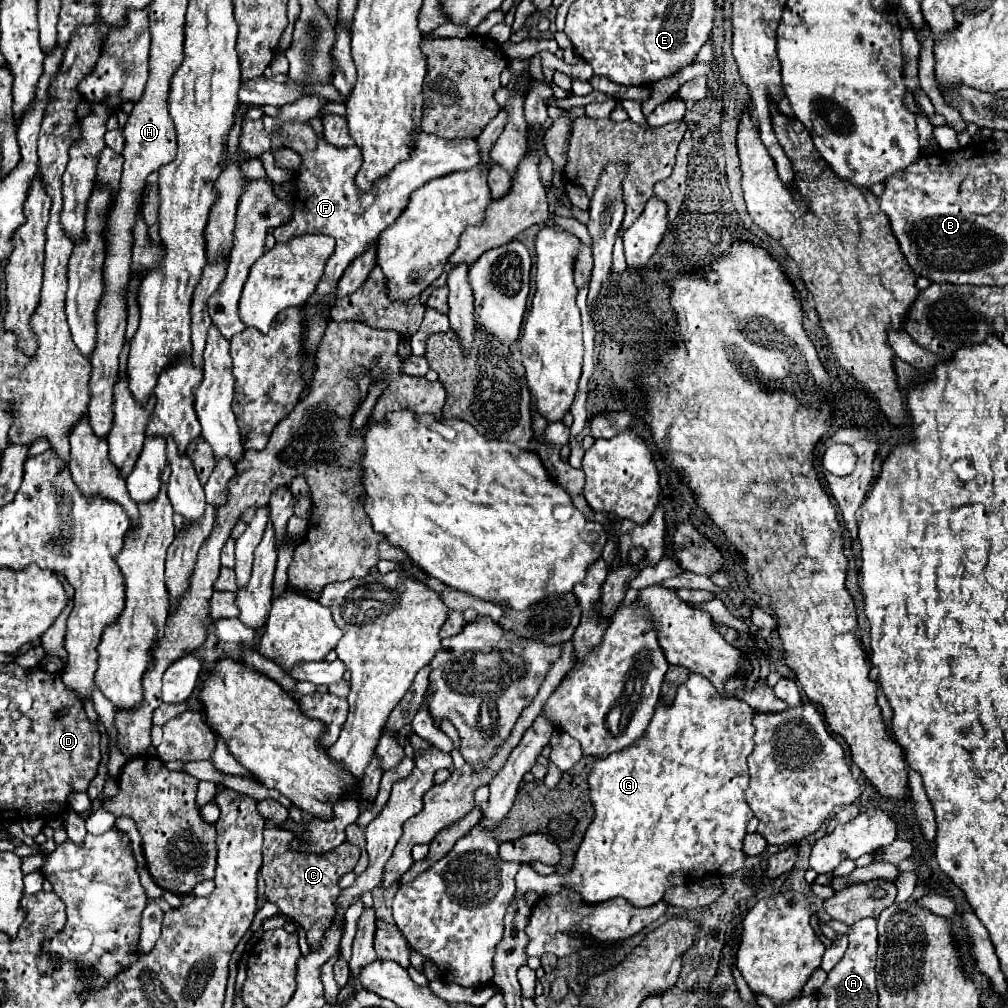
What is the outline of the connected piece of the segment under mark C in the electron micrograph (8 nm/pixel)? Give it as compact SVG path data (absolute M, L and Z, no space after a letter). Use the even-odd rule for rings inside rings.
M279 826L265 828L265 842L271 842L271 846L263 848L261 876L265 880L265 886L271 888L271 902L277 904L277 908L287 918L293 918L297 924L301 924L301 928L307 932L309 948L317 952L321 950L325 932L335 924L341 894L339 880L343 874L353 872L359 860L359 848L349 842L343 842L341 846L325 854L311 854L311 852L301 854L299 850L291 848L295 838L299 838L299 834L291 830Z

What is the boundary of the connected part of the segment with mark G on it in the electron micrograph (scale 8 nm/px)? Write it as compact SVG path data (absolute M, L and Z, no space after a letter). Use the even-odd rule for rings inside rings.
M691 674L687 682L677 688L673 706L657 704L641 744L633 744L633 748L595 762L589 774L595 818L575 854L573 868L563 875L555 872L541 876L533 872L529 864L523 864L517 874L517 900L530 890L557 894L563 888L573 888L585 904L599 904L621 896L635 908L643 908L663 900L665 890L671 886L701 882L709 876L741 870L747 860L743 838L747 834L747 822L753 818L745 798L745 790L749 788L747 756L753 752L755 734L751 724L753 714L749 704L723 698L705 676Z

